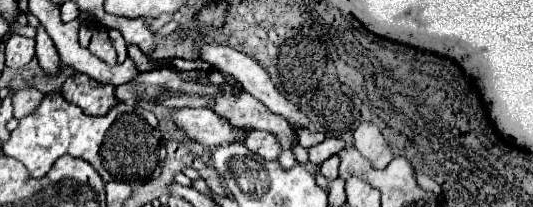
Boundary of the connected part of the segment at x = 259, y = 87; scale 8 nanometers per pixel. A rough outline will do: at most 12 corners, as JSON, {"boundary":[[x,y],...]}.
{"boundary":[[199,44],[199,60],[231,74],[291,128],[311,128],[295,102],[275,88],[253,58]]}

